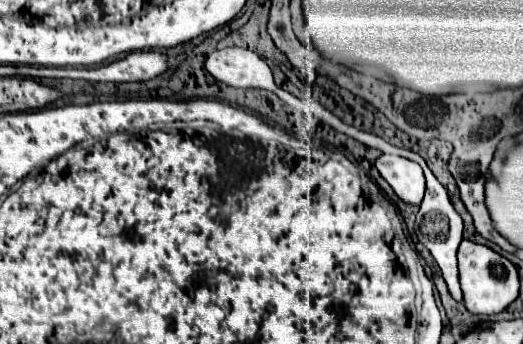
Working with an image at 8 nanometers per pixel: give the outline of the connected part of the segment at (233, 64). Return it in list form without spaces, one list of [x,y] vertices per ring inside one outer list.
[[[237,46],[215,50],[205,60],[205,68],[215,80],[223,84],[229,84],[235,88],[269,90],[269,92],[275,92],[283,102],[295,108],[295,96],[275,84],[271,68],[253,50],[237,48]]]

